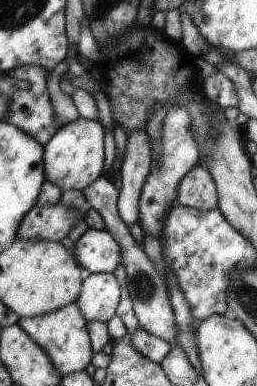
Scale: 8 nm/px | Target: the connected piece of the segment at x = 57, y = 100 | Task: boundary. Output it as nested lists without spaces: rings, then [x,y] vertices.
[[[64,58],[62,62],[58,62],[54,66],[45,80],[46,91],[48,91],[48,98],[52,105],[54,119],[60,124],[73,122],[79,117],[71,97],[63,94],[59,89],[59,82],[62,79],[61,76],[71,69],[72,67],[66,63]]]

